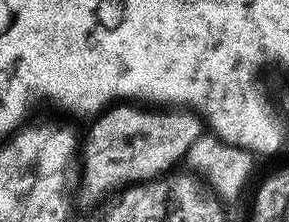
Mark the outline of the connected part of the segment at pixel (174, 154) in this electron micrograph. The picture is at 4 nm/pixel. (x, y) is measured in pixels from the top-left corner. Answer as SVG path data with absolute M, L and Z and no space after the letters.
M116 102L104 109L95 117L88 137L82 140L82 164L84 160L84 177L80 180L80 192L88 200L100 199L107 190L129 185L141 180L152 180L153 177L175 169L179 160L188 155L190 146L202 134L202 120L195 111L184 106L172 106L169 112L155 112L155 107L139 108L136 102Z

